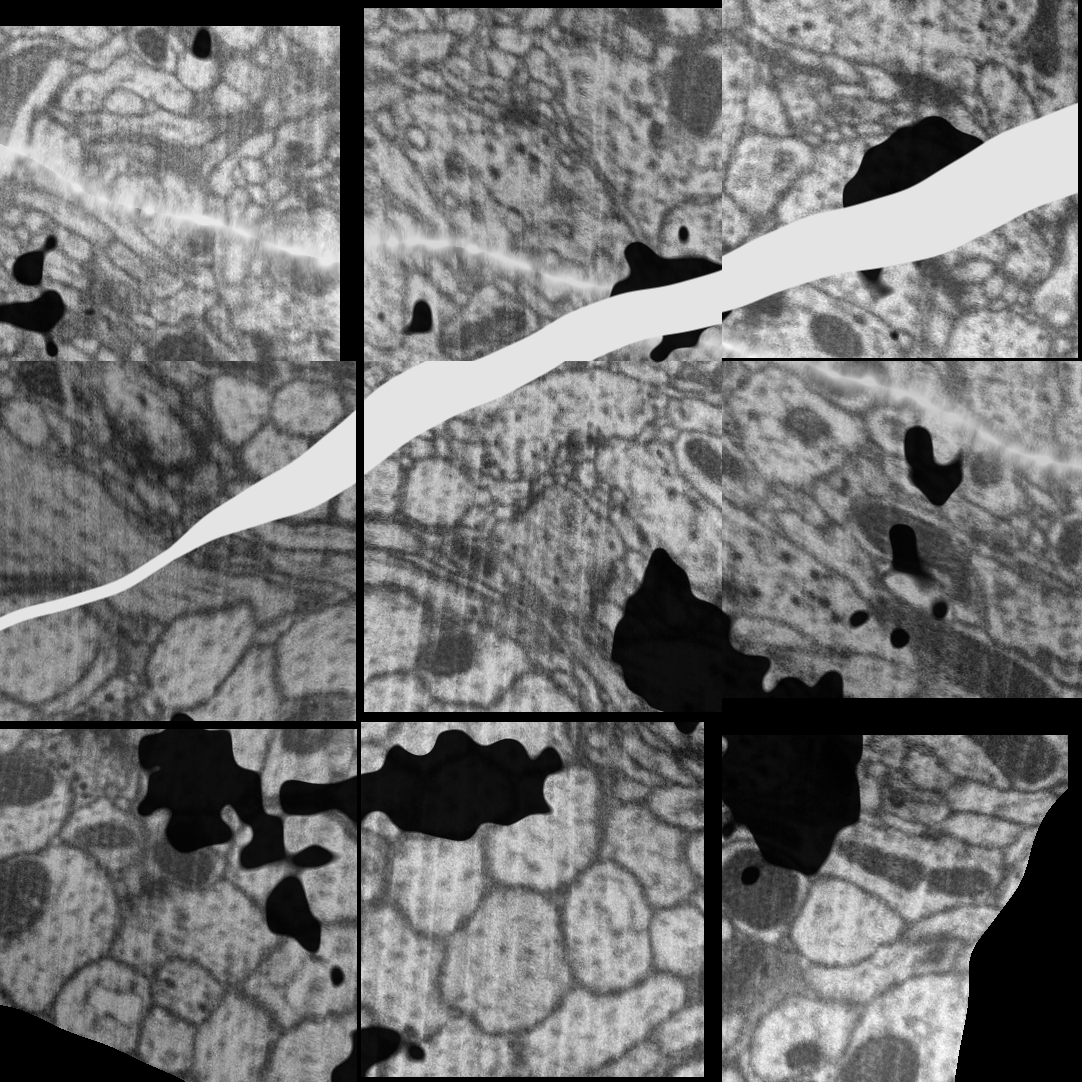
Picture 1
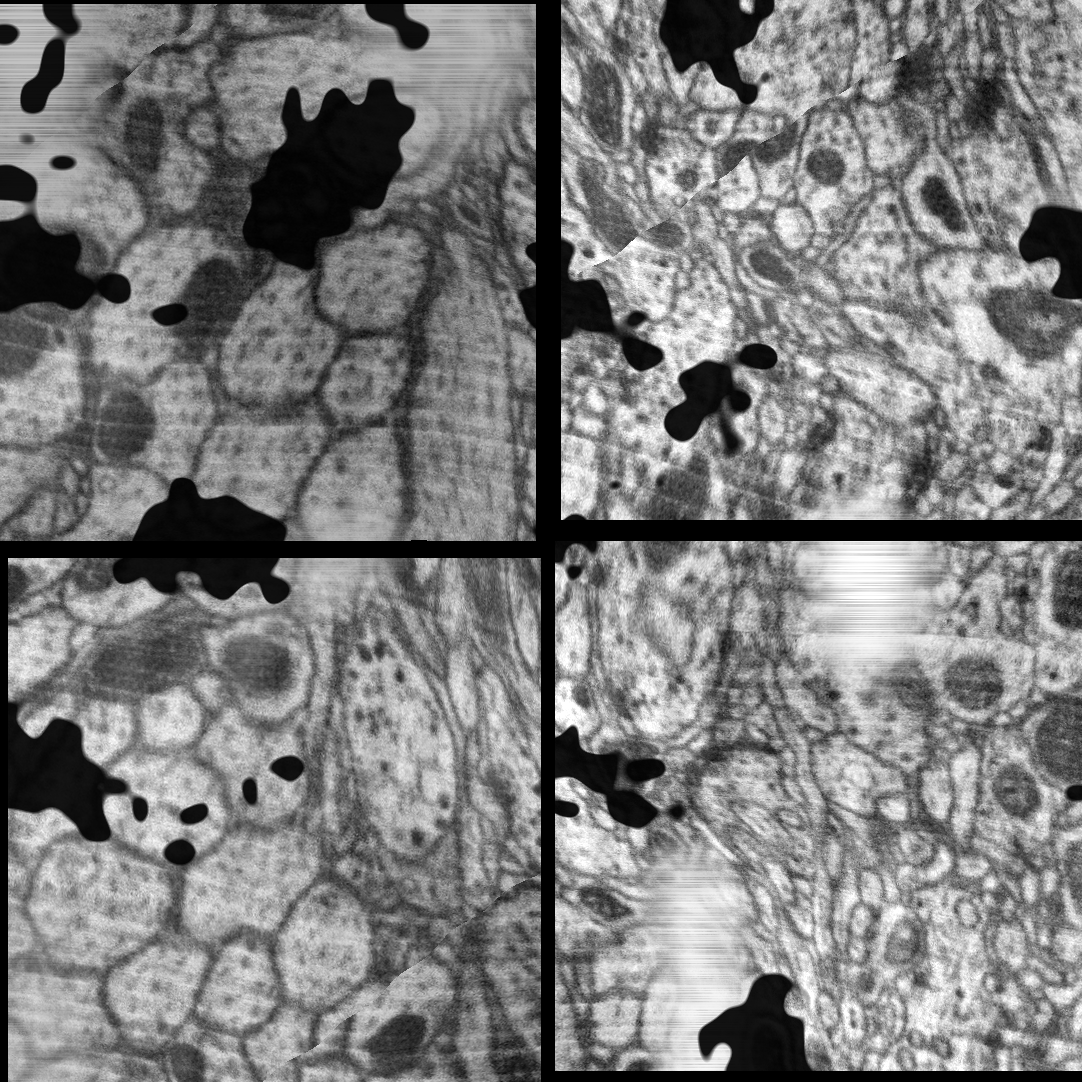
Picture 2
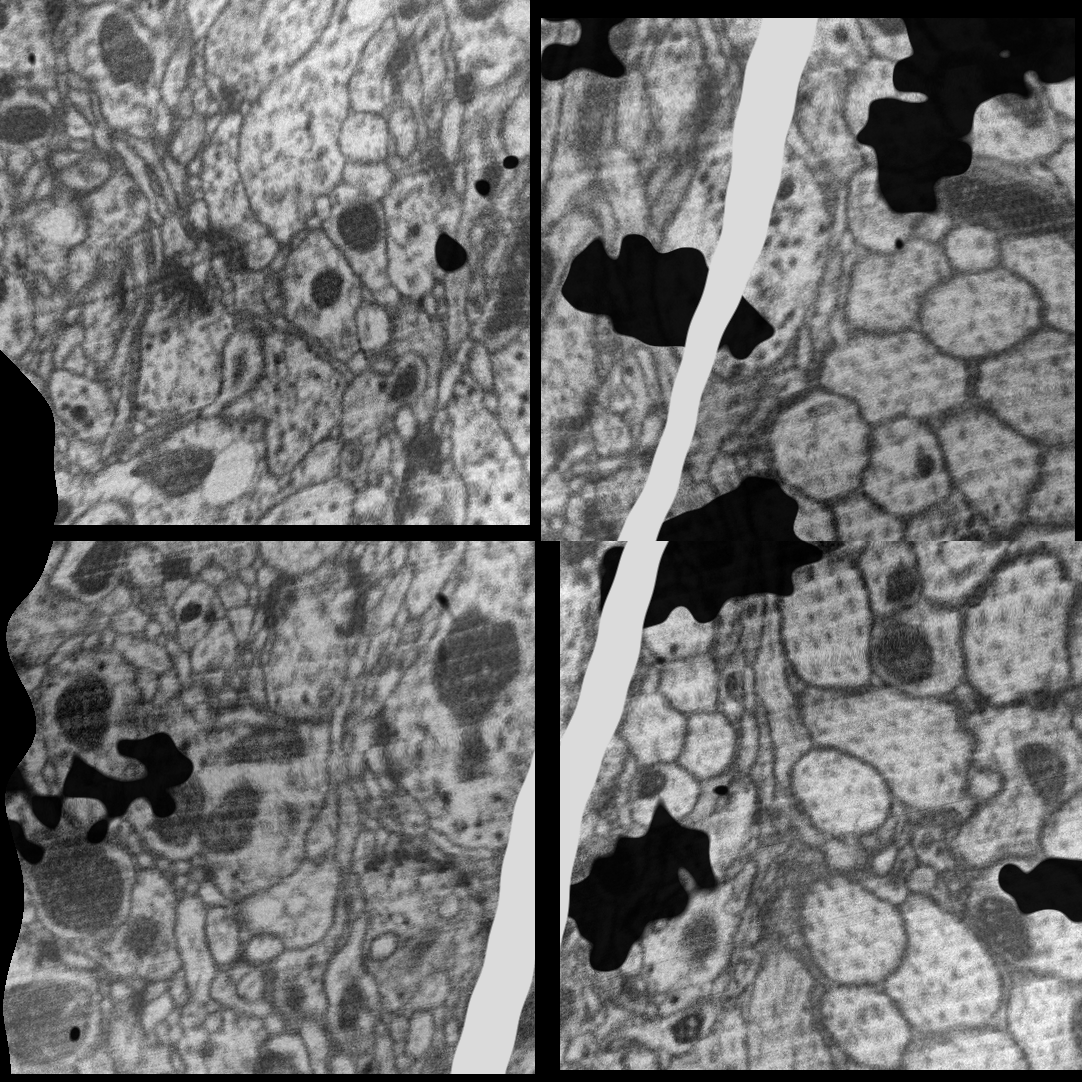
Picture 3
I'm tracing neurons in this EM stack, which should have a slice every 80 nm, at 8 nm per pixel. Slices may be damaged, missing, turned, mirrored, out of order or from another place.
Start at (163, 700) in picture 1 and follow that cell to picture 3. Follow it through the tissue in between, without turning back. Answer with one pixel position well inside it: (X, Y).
(841, 797)

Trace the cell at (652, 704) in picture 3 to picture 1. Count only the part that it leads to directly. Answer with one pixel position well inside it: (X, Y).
(309, 406)

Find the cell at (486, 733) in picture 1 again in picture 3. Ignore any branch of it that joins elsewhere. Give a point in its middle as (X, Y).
(817, 446)

